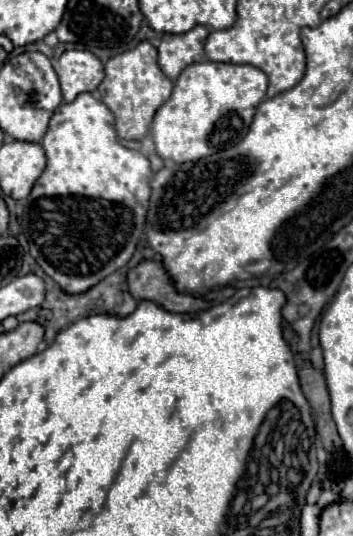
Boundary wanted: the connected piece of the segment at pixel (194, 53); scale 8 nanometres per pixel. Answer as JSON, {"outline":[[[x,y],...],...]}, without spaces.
{"outline":[[[194,26],[184,34],[164,34],[158,46],[158,64],[162,72],[176,80],[184,66],[204,60],[204,42],[208,38],[206,26]]]}

